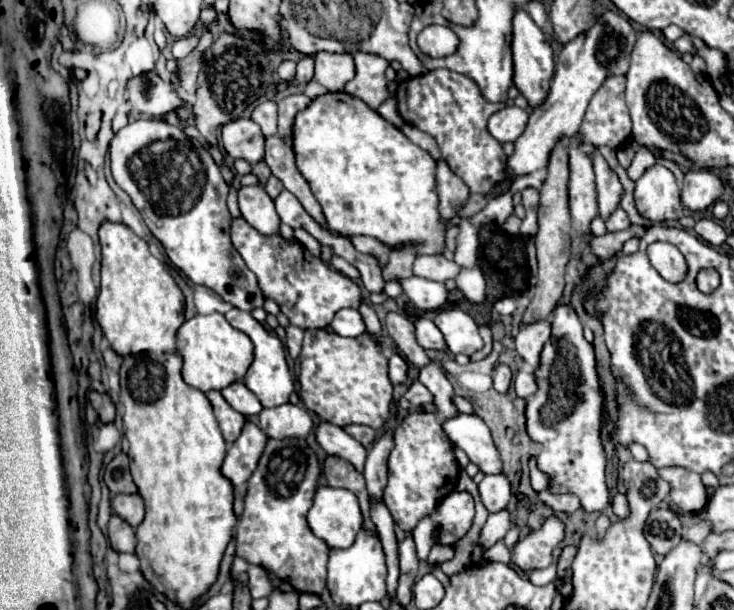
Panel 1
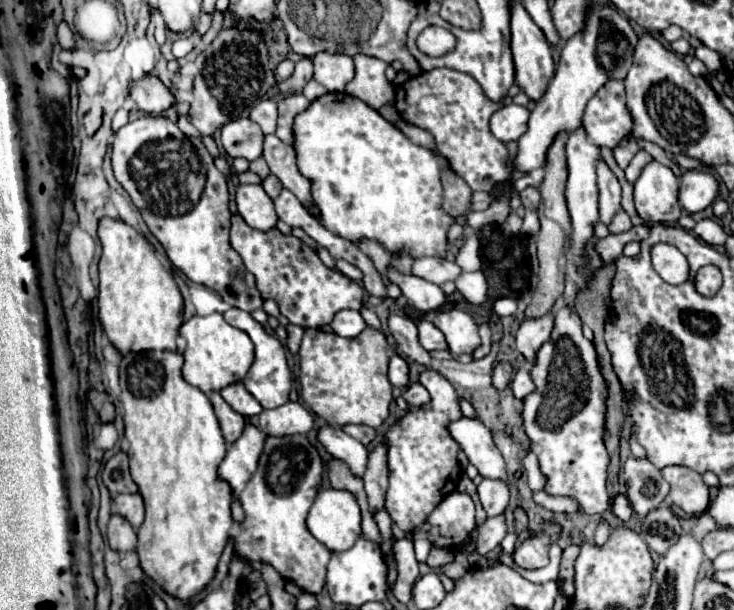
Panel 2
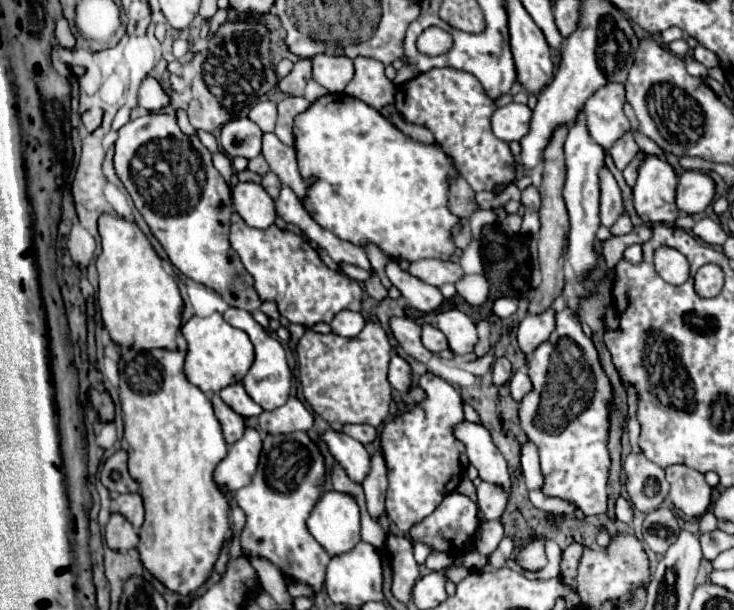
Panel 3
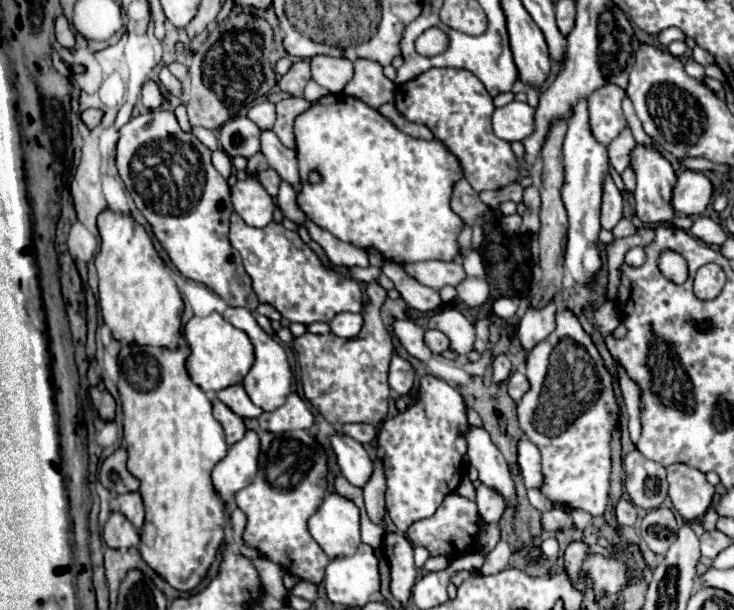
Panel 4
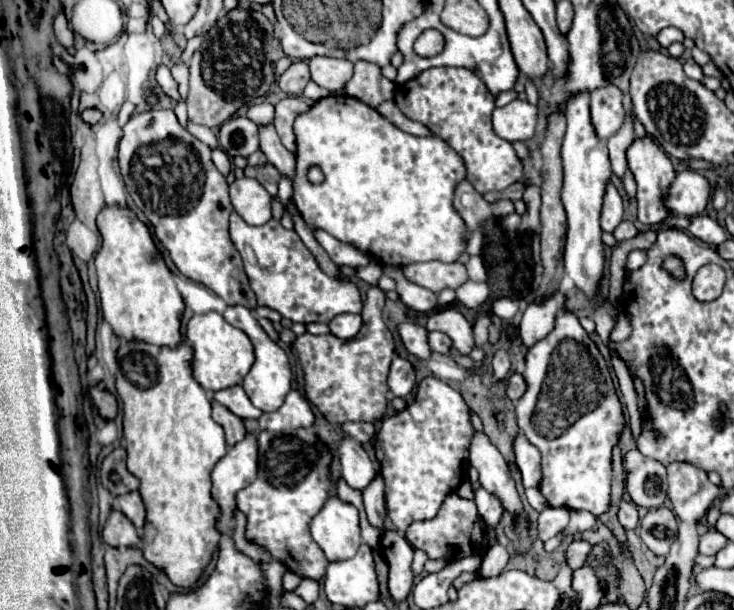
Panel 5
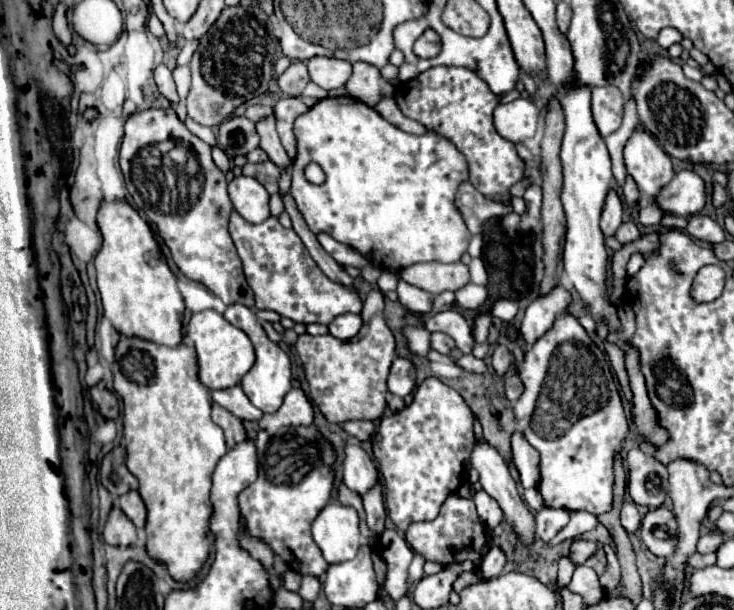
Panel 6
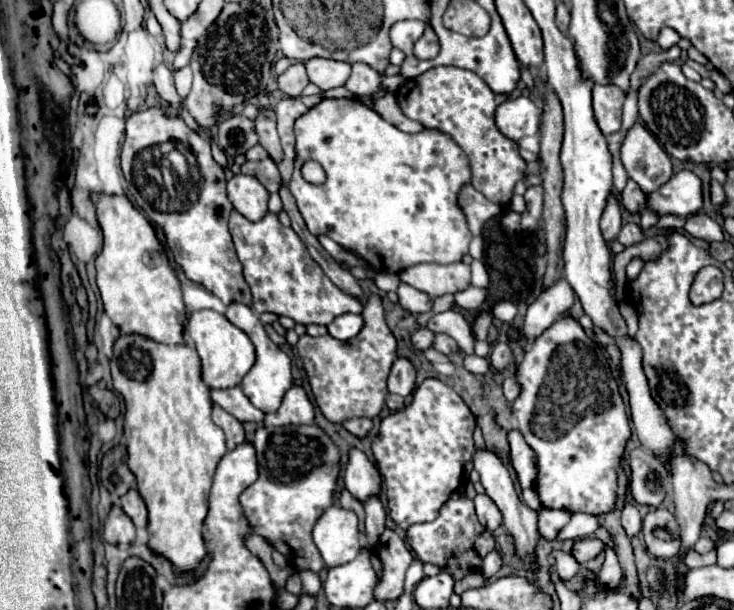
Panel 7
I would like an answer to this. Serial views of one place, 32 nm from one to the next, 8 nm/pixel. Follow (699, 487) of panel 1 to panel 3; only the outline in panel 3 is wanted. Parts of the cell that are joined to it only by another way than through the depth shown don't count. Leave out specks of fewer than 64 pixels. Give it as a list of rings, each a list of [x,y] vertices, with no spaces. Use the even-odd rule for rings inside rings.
[[[674,464],[666,468],[666,480],[670,484],[670,500],[684,514],[684,518],[700,518],[712,500],[712,486],[694,468]]]

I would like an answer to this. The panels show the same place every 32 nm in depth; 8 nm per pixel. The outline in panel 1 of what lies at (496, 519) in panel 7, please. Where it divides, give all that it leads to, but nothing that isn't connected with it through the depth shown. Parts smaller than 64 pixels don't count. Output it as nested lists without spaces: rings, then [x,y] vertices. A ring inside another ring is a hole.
[[[504,474],[498,476],[484,476],[484,480],[478,484],[482,504],[490,514],[496,514],[506,508],[510,500],[510,484]]]

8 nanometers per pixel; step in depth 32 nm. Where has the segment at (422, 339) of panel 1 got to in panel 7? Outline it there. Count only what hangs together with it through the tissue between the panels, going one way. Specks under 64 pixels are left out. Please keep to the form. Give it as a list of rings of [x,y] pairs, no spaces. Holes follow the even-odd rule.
[[[436,334],[436,340],[434,340],[434,348],[442,354],[452,354],[452,352],[458,352],[458,344],[448,336],[448,334]]]

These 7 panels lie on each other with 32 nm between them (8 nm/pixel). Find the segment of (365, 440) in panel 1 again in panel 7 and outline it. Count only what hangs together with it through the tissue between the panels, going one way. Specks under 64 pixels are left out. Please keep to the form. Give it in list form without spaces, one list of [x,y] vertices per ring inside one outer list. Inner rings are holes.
[[[350,418],[350,420],[346,420],[342,426],[344,426],[348,432],[352,432],[354,436],[364,438],[364,436],[370,432],[370,428],[372,428],[372,420],[370,420],[370,418]]]

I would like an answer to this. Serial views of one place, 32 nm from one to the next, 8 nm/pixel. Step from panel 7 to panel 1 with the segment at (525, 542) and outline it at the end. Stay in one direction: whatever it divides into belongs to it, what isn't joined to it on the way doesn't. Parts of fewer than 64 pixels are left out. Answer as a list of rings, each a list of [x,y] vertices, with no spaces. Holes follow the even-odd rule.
[[[458,414],[456,418],[444,422],[444,430],[450,440],[468,454],[470,462],[476,464],[480,472],[488,476],[504,470],[500,452],[494,446],[488,426],[482,422],[482,418],[478,418],[476,414]]]

